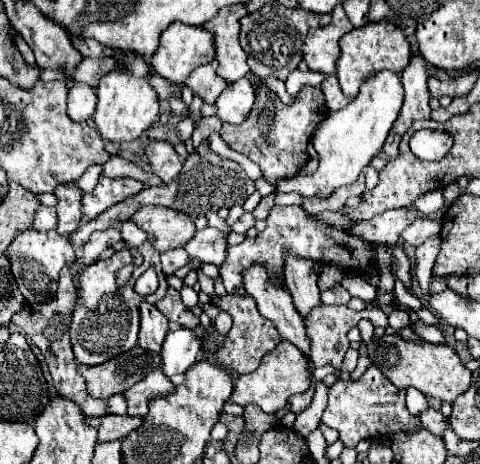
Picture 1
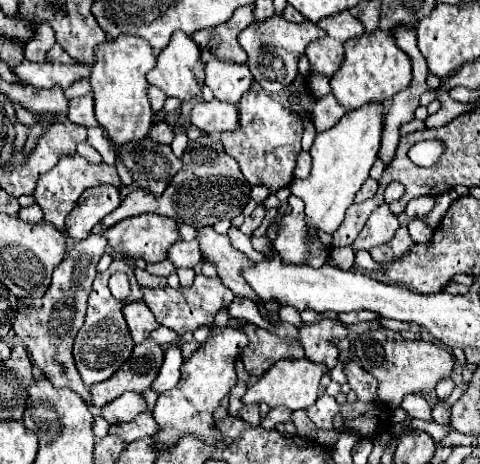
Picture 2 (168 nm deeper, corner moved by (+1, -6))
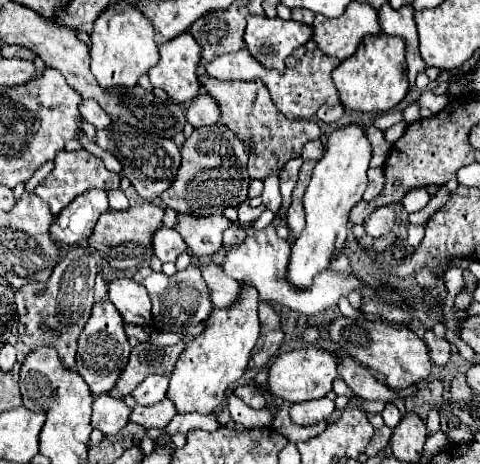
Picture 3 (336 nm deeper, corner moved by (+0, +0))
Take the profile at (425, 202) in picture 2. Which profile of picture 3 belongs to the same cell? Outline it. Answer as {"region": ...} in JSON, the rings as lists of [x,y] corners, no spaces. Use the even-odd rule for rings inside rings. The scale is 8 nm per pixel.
{"region":[[[417,188],[417,190],[409,190],[409,194],[405,194],[405,198],[401,200],[403,208],[407,214],[411,212],[419,212],[421,208],[425,208],[429,202],[429,194],[425,188]]]}

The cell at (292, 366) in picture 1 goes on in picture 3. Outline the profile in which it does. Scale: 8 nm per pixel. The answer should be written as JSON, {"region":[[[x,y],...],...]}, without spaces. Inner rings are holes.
{"region":[[[313,346],[303,348],[303,350],[285,352],[285,354],[279,354],[275,362],[269,366],[267,384],[273,396],[279,396],[289,404],[317,400],[317,398],[323,398],[333,388],[333,380],[337,378],[335,366],[337,366],[337,358],[331,352],[319,350]]]}

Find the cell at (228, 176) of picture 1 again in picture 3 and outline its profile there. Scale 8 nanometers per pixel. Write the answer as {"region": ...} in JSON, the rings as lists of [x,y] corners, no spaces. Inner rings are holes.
{"region":[[[221,122],[213,124],[213,126],[203,126],[193,130],[193,134],[185,140],[185,144],[181,146],[181,166],[179,172],[171,184],[169,190],[165,190],[165,194],[161,196],[163,204],[167,208],[173,208],[179,214],[191,214],[191,216],[211,216],[211,214],[223,214],[225,208],[237,208],[239,204],[243,204],[247,200],[247,188],[249,188],[249,174],[245,170],[247,166],[247,146],[245,142],[237,140],[237,136]]]}

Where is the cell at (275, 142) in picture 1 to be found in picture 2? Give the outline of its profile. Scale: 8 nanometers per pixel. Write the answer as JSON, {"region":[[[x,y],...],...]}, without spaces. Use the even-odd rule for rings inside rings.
{"region":[[[248,90],[240,98],[238,108],[240,108],[240,128],[232,132],[224,132],[222,144],[226,152],[240,164],[240,170],[250,184],[262,182],[274,194],[294,180],[292,172],[296,166],[296,156],[298,152],[302,152],[300,146],[302,132],[304,132],[302,118],[286,110],[272,96],[254,90]]]}

